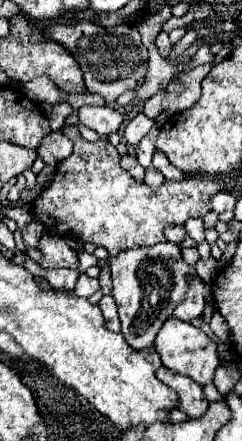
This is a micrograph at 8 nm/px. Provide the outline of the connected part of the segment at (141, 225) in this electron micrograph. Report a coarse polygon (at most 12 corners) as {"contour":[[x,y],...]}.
{"contour":[[63,127],[73,153],[33,203],[49,233],[115,257],[203,217],[225,189],[185,177],[151,189],[109,141]]}

